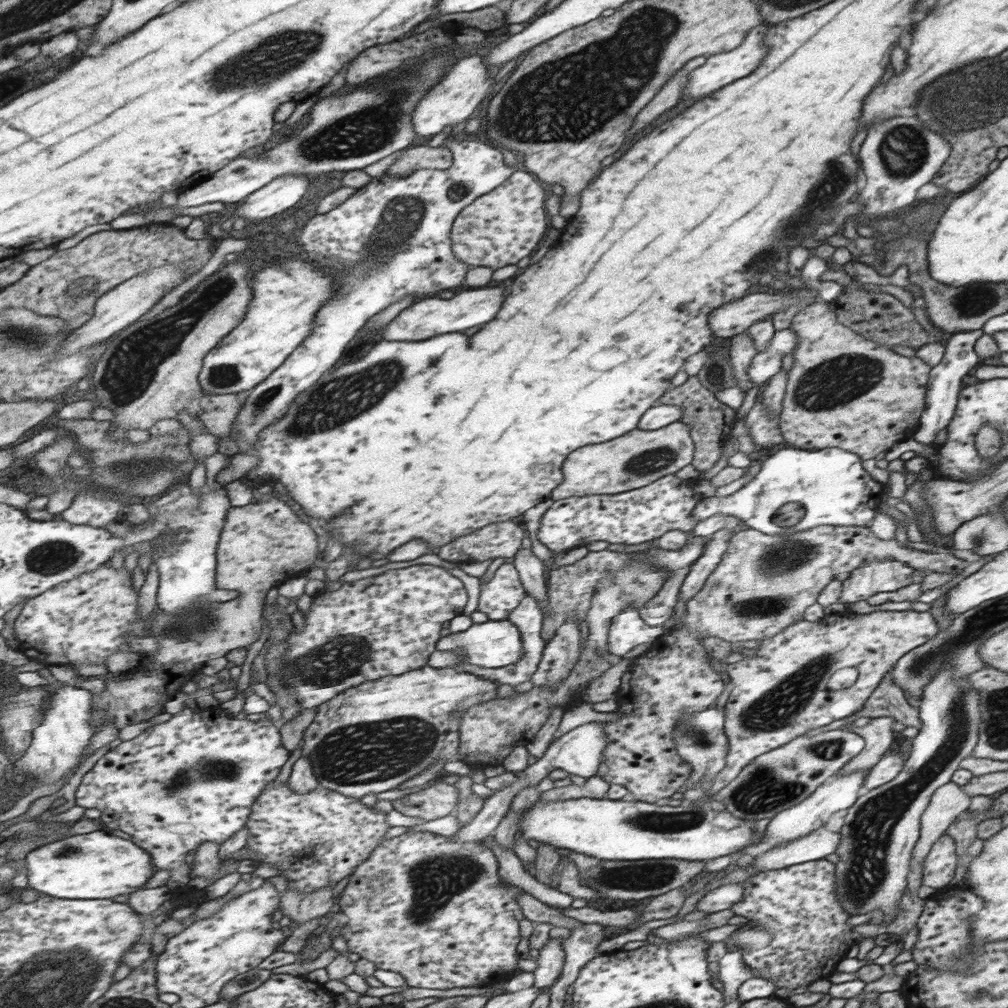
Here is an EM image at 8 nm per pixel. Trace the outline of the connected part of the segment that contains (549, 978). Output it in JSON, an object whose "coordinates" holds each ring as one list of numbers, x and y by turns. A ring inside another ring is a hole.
{"coordinates":[[549,938,537,958,538,967,533,972,535,974,536,988,549,990,559,979,563,966,565,965,565,952,562,947,562,939]]}

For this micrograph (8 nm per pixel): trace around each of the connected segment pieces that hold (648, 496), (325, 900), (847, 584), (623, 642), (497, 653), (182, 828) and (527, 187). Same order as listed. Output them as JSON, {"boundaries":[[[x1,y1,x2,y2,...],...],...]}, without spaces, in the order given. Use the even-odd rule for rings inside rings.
{"boundaries":[[[667,475,642,488,620,494,572,496,554,501,540,519,538,540,550,550,562,553,596,541,638,545,658,539,671,530,692,532,698,522,694,510,704,498,692,489,697,481]],[[332,886,322,888,312,894,304,894,296,888,284,892,281,909,283,915,302,924,314,918,330,915,332,906,336,906,336,892]],[[885,559,871,560,855,568,851,575,842,583,839,602,846,606,866,600,878,592,894,592,912,584,910,578,912,568,904,561]],[[628,605,627,609,612,619,608,653,622,657,638,644,652,643,659,637,663,638,663,634,663,627,648,626,639,610]],[[490,620,483,623,474,623,466,631,450,633,439,640,439,650,452,650,457,655,464,656,463,662,482,668,502,668,516,664,523,655,520,631,512,621]],[[186,707,183,711,176,713,173,717,162,724,154,725,147,729,144,734,138,736,134,740,124,741,115,749,111,749,108,754,105,754,94,766,91,771,88,771,81,785,78,788,77,804,84,808,97,808,103,815,100,818,109,830,122,830,132,836,132,840,139,844,142,848,147,849,153,856,158,869,172,872,171,884,175,887,188,887,190,880,193,877,193,870,190,869,186,858,188,854,196,853,196,851,205,842,217,842,224,844,230,840,235,834,238,834,243,828,247,827,253,813,253,807,257,800,263,795,263,792,271,786,271,784,282,774,284,766,290,760,291,750,288,750,287,745,283,741,283,733,281,724,268,719,260,721,252,721,247,719,230,718,212,712,211,708,190,708]],[[517,168,506,183,488,195,479,196,455,220,452,228,455,255,472,267,491,266,494,270,530,256,548,228,544,200,546,190,534,180,534,175]]]}

